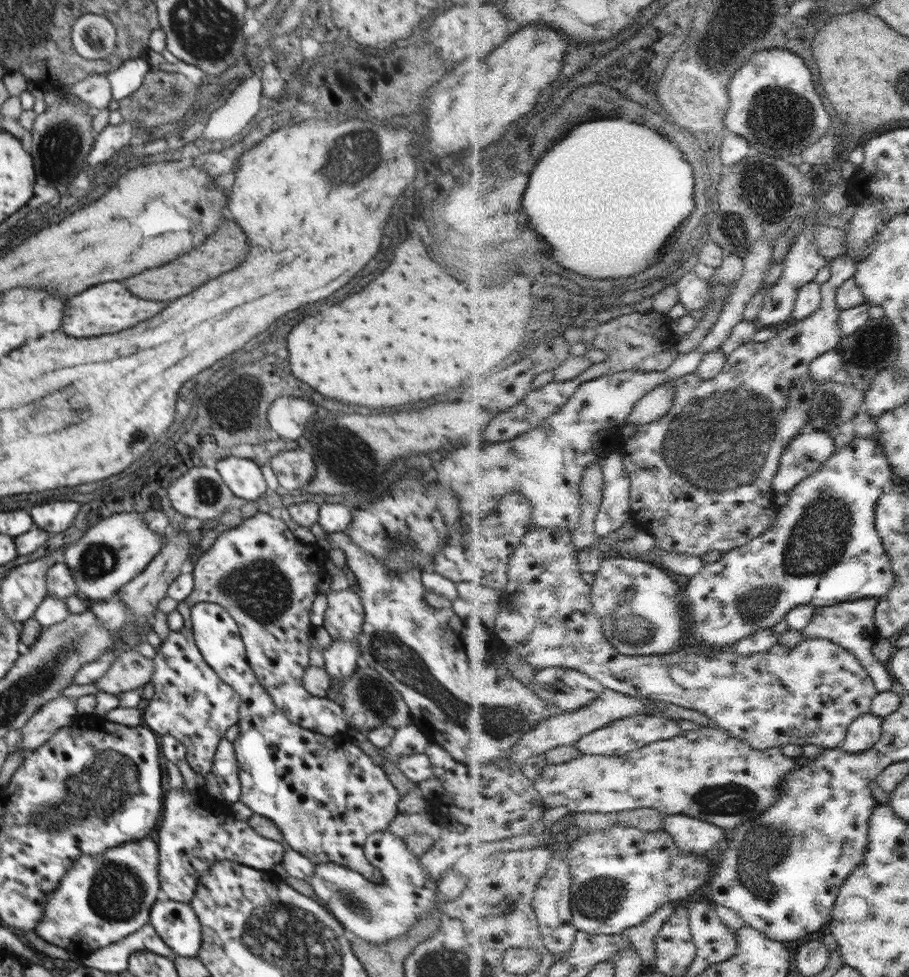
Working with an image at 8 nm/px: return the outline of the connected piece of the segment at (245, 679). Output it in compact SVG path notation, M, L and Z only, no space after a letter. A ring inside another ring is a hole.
M212 602L195 604L191 608L191 624L196 647L206 664L241 699L238 707L241 733L233 742L241 784L239 800L252 812L272 820L284 834L284 840L289 846L314 864L338 863L360 872L371 882L382 882L380 870L366 860L364 843L368 835L388 829L393 818L398 815L396 806L401 796L384 768L376 766L372 758L354 745L345 732L326 736L290 722L284 711L274 704L269 693L263 689L254 669L249 666L239 627L222 606Z

